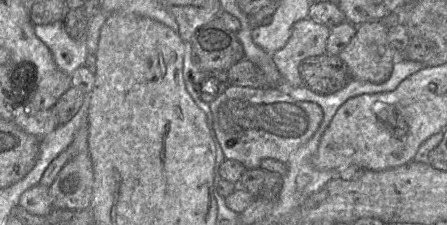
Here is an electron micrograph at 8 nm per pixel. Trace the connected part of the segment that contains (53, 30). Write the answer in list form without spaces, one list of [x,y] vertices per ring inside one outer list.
[[[62,21],[34,25],[34,32],[51,51],[54,62],[59,70],[71,76],[78,67],[84,65],[88,54],[86,41],[71,38],[66,32]]]

